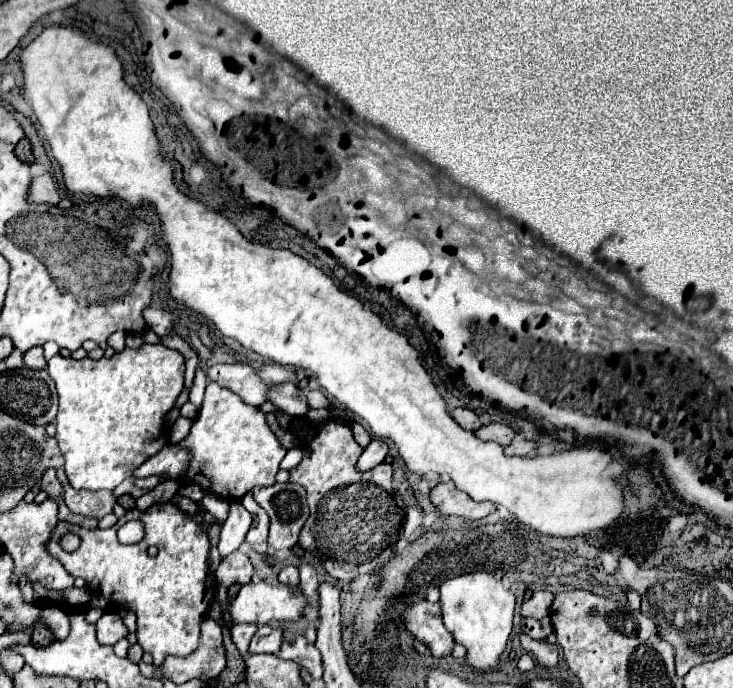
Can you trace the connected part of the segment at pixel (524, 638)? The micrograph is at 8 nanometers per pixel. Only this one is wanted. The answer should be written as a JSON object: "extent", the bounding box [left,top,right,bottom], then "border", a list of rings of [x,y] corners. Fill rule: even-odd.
{"extent":[521,634,557,668],"border":[[[521,634],[521,646],[527,654],[533,656],[535,662],[539,662],[541,666],[549,668],[549,666],[555,666],[557,664],[557,646],[555,644],[549,644],[547,640],[533,640],[531,636],[527,634]]]}

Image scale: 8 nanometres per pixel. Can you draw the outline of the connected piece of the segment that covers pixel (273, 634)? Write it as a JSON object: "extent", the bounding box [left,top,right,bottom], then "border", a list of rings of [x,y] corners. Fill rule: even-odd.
{"extent":[251,626,283,654],"border":[[[261,626],[251,640],[251,654],[267,652],[267,654],[277,654],[283,642],[283,630],[275,626]]]}

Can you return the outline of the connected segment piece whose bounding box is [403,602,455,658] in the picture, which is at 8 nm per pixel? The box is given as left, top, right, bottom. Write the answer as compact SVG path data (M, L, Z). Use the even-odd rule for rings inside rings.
M417 602L403 612L407 628L413 630L413 636L425 642L433 656L449 656L453 652L455 640L445 630L441 622L441 604Z

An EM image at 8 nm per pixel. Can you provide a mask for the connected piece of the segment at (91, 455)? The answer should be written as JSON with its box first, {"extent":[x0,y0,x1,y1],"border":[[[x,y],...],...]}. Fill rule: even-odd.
{"extent":[47,344,185,490],"border":[[[143,344],[137,350],[125,348],[123,352],[115,352],[113,358],[101,358],[97,362],[91,358],[75,360],[71,356],[63,358],[61,354],[55,354],[47,362],[47,370],[59,392],[55,438],[65,458],[65,474],[75,490],[113,490],[129,478],[137,466],[167,444],[163,420],[181,394],[185,376],[185,358],[177,350],[163,344]]]}

